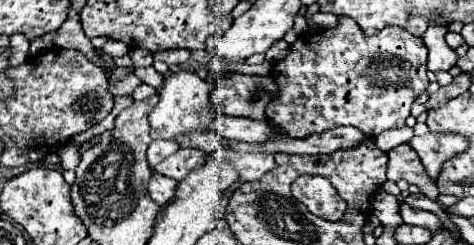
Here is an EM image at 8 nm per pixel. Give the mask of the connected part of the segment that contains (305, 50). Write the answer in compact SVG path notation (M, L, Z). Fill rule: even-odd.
M338 16L334 28L306 30L306 34L290 44L288 54L272 64L272 76L278 86L282 86L282 94L266 106L266 116L282 126L290 138L306 138L338 126L356 126L366 136L376 138L384 130L406 126L410 106L430 84L426 76L426 58L428 48L422 38L416 38L404 28L388 26L376 36L364 36L348 16Z

